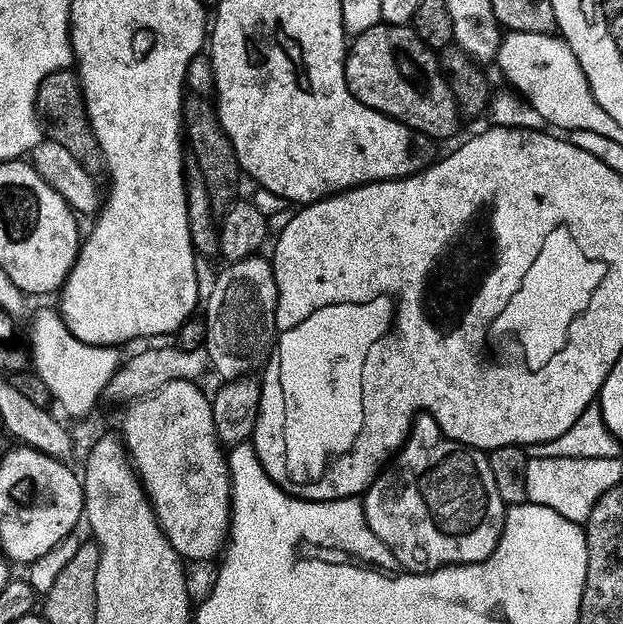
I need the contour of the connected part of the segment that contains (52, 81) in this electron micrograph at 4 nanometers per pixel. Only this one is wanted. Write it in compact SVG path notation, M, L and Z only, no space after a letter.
M74 71L54 72L43 79L37 90L35 114L40 125L39 141L60 143L90 176L97 178L104 173L106 164L103 152L100 150L96 135L92 132L84 98L79 89L79 77Z

